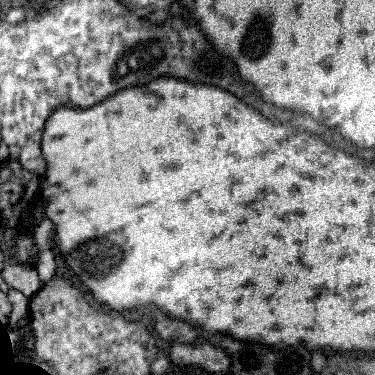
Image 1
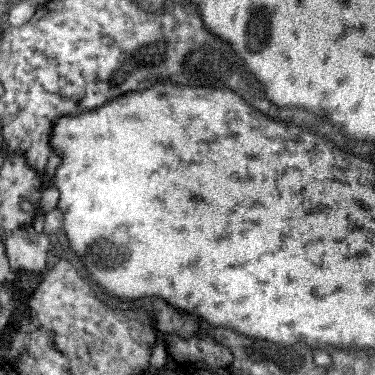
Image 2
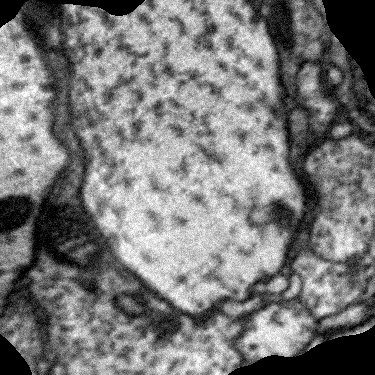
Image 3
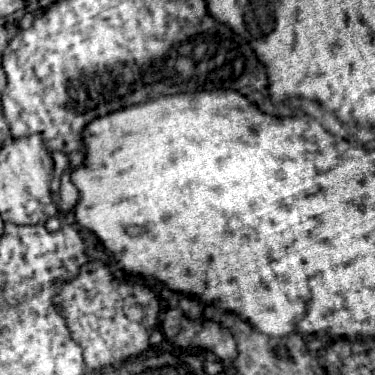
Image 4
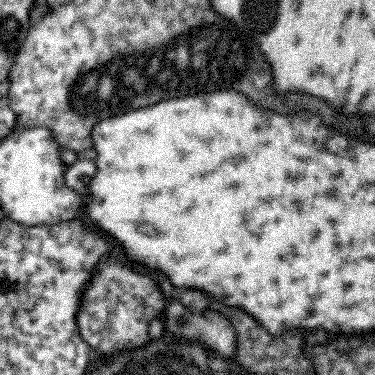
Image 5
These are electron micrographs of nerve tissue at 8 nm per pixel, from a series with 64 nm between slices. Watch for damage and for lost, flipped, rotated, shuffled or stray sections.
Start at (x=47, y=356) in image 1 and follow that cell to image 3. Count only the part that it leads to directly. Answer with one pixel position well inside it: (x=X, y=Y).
(x=352, y=179)

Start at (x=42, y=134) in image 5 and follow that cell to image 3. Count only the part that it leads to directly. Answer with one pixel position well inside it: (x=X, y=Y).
(x=274, y=332)

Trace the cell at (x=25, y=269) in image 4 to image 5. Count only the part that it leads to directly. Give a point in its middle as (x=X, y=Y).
(x=28, y=283)

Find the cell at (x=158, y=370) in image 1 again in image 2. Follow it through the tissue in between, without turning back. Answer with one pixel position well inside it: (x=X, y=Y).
(x=160, y=356)

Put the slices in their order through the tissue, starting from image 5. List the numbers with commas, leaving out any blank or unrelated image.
5, 4, 3, 2, 1

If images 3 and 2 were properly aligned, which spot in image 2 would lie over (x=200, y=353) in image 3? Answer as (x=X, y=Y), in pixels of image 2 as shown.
(x=40, y=112)

